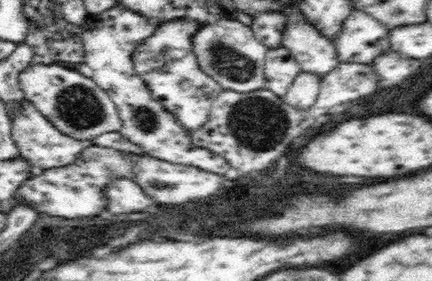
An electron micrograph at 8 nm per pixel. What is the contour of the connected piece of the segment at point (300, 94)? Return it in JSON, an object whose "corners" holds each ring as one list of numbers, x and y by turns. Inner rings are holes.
{"corners":[[301,72,293,80,293,84,289,86,282,99,293,108,307,110,317,102,320,80,321,78,312,72]]}

